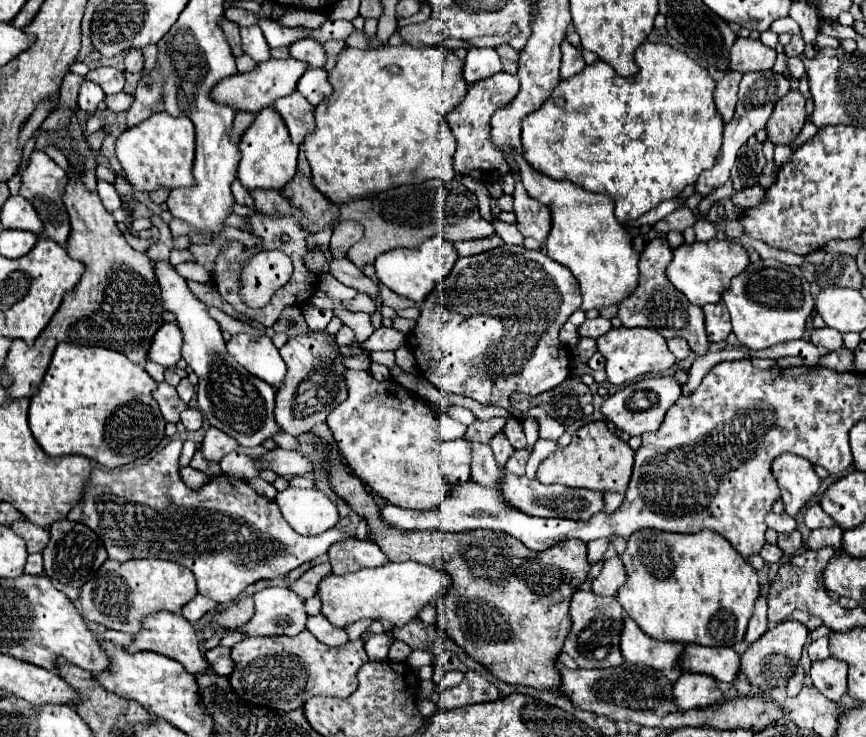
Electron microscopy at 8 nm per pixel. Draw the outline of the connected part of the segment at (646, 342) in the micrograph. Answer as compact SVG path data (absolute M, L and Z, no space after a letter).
M618 327L598 337L598 351L606 357L606 375L612 385L626 385L650 373L664 373L676 365L676 357L666 349L666 339L654 329Z

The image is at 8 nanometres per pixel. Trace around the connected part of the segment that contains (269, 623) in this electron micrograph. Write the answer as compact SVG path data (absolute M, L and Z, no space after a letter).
M266 587L254 593L254 617L236 629L220 629L220 637L228 633L242 633L246 637L272 637L272 635L298 635L304 631L306 613L304 601L290 593L288 587Z

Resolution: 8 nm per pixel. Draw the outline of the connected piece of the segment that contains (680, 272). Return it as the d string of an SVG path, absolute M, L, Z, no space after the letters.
M732 239L694 241L692 245L684 243L674 249L674 259L666 267L666 277L678 291L686 295L690 303L704 307L706 303L718 303L722 299L722 289L726 289L730 279L742 273L748 263L746 249Z

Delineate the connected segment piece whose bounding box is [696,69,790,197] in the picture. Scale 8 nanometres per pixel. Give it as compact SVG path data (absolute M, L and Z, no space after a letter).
M756 71L756 73L744 73L742 81L740 81L740 91L738 91L738 103L736 103L736 111L734 117L724 125L724 133L722 133L722 147L720 153L716 157L716 163L712 169L704 171L700 175L700 179L696 181L696 193L700 193L702 197L710 195L714 189L718 189L720 185L724 185L730 177L730 169L738 157L738 151L742 145L746 145L746 141L756 135L760 129L764 129L774 105L778 99L782 99L786 93L790 91L790 81L780 75L770 71Z

